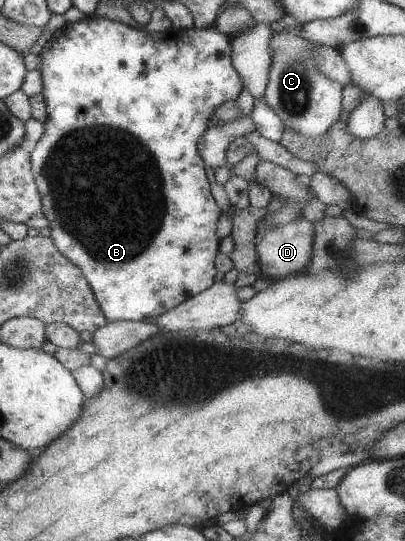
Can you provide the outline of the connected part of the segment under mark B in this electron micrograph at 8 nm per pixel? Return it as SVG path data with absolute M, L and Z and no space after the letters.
M84 17L79 23L66 24L63 35L47 51L42 50L38 55L48 120L44 123L44 134L31 152L30 165L38 191L43 195L42 215L50 221L51 237L58 251L83 271L96 296L97 305L109 322L158 317L215 282L218 273L216 256L220 247L216 225L223 213L210 192L210 181L198 141L214 122L211 120L214 111L222 103L235 101L244 86L231 61L232 39L232 35L220 32L214 26L148 32L144 27L135 29L108 19Z

